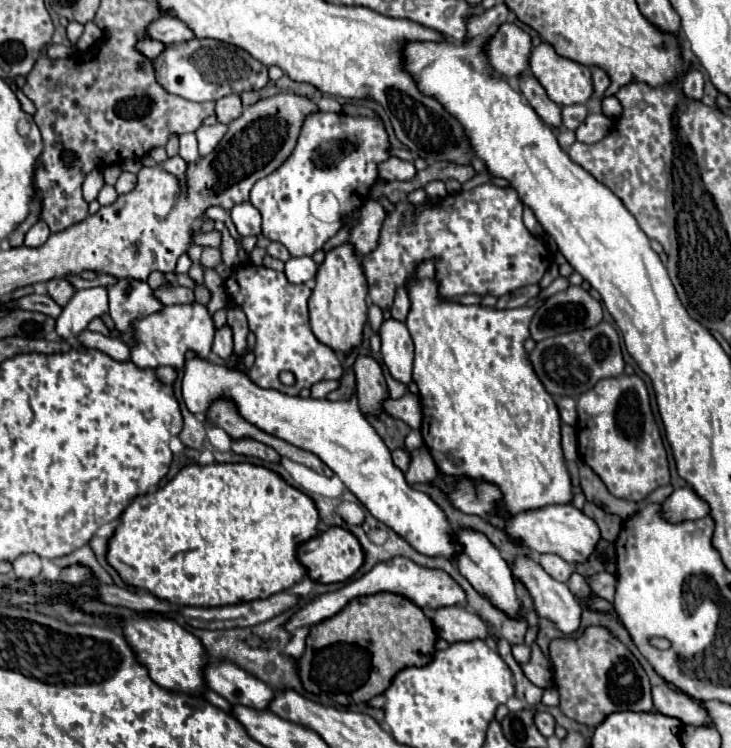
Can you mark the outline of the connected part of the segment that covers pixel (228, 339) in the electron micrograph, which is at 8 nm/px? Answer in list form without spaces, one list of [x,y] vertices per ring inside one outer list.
[[[223,327],[223,329],[215,331],[213,353],[219,355],[223,361],[231,359],[231,355],[233,355],[233,337],[231,337],[231,329],[229,327]]]

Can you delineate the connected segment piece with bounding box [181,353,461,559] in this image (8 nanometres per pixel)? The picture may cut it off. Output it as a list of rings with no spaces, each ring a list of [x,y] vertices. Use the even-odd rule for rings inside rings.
[[[185,353],[181,385],[183,401],[191,413],[207,413],[209,405],[217,399],[233,401],[247,423],[299,449],[315,453],[375,519],[397,531],[419,553],[451,559],[455,551],[461,551],[461,547],[451,541],[453,529],[449,527],[445,513],[425,493],[411,489],[403,473],[393,465],[391,451],[361,413],[356,394],[351,401],[329,401],[293,397],[277,389],[261,389],[245,371],[231,369],[223,363],[211,363],[209,359],[197,357],[197,353]]]

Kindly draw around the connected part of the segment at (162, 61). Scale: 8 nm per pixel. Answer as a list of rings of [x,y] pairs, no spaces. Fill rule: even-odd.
[[[193,39],[181,45],[167,45],[167,49],[151,59],[157,83],[171,95],[189,101],[217,101],[229,93],[241,95],[243,91],[259,91],[269,83],[267,67],[253,59],[247,51],[221,43],[215,39]]]

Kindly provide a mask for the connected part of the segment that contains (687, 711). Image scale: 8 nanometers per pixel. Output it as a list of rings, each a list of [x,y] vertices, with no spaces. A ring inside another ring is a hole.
[[[667,683],[661,687],[653,687],[653,705],[659,713],[677,717],[685,725],[713,725],[713,719],[709,717],[709,713],[705,713],[703,705],[675,691]]]

